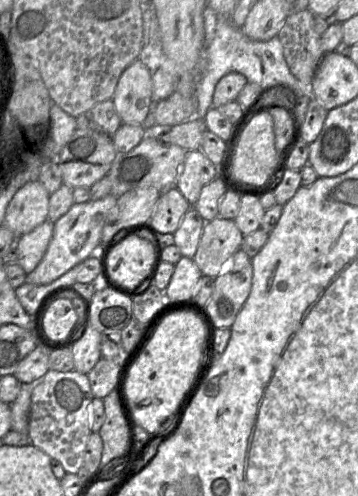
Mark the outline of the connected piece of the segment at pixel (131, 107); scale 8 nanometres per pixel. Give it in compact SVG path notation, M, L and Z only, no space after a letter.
M139 59L121 74L112 100L123 124L143 124L152 105L152 73Z

